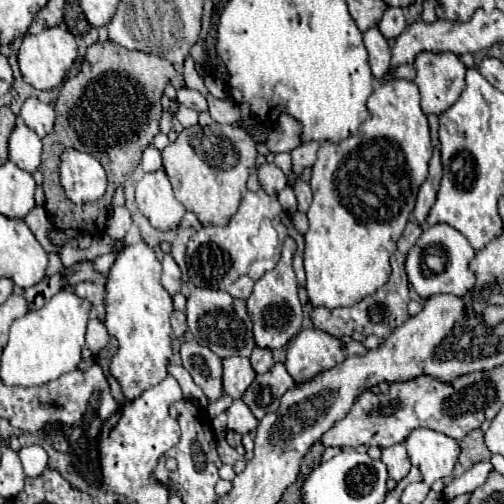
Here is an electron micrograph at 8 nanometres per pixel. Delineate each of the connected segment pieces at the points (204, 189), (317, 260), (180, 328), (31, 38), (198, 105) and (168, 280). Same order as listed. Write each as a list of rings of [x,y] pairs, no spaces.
[[[212,123],[208,127],[194,125],[194,127],[184,129],[178,135],[178,139],[162,151],[162,161],[170,177],[170,183],[174,187],[176,199],[188,211],[192,211],[200,219],[202,225],[228,225],[232,215],[238,211],[242,189],[246,187],[246,179],[250,175],[250,169],[254,167],[256,145],[244,129],[238,129],[234,125],[220,125],[220,123]]]
[[[386,81],[370,95],[366,109],[370,117],[358,133],[342,143],[322,143],[318,161],[312,167],[314,201],[308,209],[310,229],[306,231],[306,291],[312,307],[350,307],[366,295],[378,291],[390,277],[390,257],[414,209],[418,187],[426,179],[426,167],[432,155],[432,141],[426,115],[420,109],[420,91],[414,81]]]
[[[180,311],[172,313],[172,329],[174,329],[174,337],[182,339],[184,331],[186,331],[186,315]]]
[[[60,25],[60,27],[52,27],[42,33],[36,33],[36,35],[28,33],[24,37],[20,53],[18,53],[18,65],[20,65],[20,71],[22,71],[26,83],[30,83],[34,89],[50,91],[50,89],[62,85],[62,81],[68,77],[70,69],[74,67],[76,57],[78,57],[76,39],[64,25]]]
[[[184,87],[184,89],[178,91],[178,103],[184,105],[184,107],[188,107],[188,109],[194,109],[194,111],[198,111],[198,113],[208,111],[206,97],[204,97],[202,93],[194,91],[194,89],[188,89],[188,87]]]
[[[166,255],[162,259],[162,285],[170,295],[176,295],[182,287],[180,281],[180,267],[176,265],[176,261],[172,259],[172,255]]]

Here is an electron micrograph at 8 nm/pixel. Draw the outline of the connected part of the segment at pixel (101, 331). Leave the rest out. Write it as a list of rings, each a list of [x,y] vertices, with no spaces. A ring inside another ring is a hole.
[[[90,317],[88,327],[86,327],[86,349],[90,349],[92,353],[98,353],[108,343],[108,339],[110,339],[110,335],[108,335],[104,323]]]

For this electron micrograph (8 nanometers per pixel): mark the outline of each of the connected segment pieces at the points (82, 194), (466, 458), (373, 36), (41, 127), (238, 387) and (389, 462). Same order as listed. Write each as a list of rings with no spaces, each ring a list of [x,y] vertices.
[[[74,149],[64,151],[60,177],[68,199],[78,205],[96,201],[106,191],[106,173],[102,165],[92,155]]]
[[[482,429],[470,431],[470,435],[466,435],[466,439],[460,441],[460,449],[462,449],[462,453],[460,453],[458,461],[464,469],[470,469],[472,465],[476,465],[480,461],[490,461],[490,457],[492,457],[492,453],[488,451],[488,447],[484,443]]]
[[[372,27],[364,33],[364,45],[370,55],[370,67],[374,73],[374,79],[382,79],[390,69],[390,47],[386,37],[378,31],[378,27]]]
[[[34,97],[26,99],[26,103],[22,105],[22,111],[20,111],[20,117],[22,121],[26,123],[26,127],[30,127],[40,139],[48,133],[52,133],[52,127],[54,127],[54,107],[52,105],[46,105]]]
[[[238,355],[224,359],[224,391],[232,399],[240,399],[254,381],[254,377],[256,373],[250,365],[250,359],[242,359]]]
[[[398,443],[398,445],[392,445],[388,449],[382,449],[382,461],[388,467],[388,473],[390,473],[390,477],[394,481],[404,479],[408,475],[410,467],[412,467],[404,443]]]

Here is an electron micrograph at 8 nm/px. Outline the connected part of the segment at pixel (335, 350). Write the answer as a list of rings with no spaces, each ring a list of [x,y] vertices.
[[[304,329],[288,343],[286,369],[296,379],[296,383],[304,383],[314,375],[332,369],[342,363],[348,355],[362,355],[368,349],[352,341],[346,349],[332,335],[326,335],[318,329]]]

